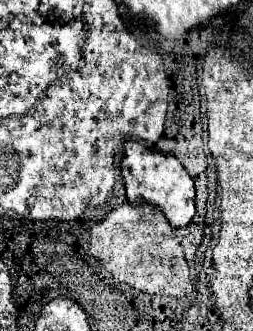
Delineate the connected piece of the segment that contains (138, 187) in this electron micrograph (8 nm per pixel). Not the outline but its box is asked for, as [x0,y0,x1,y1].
[122,140,196,228]

